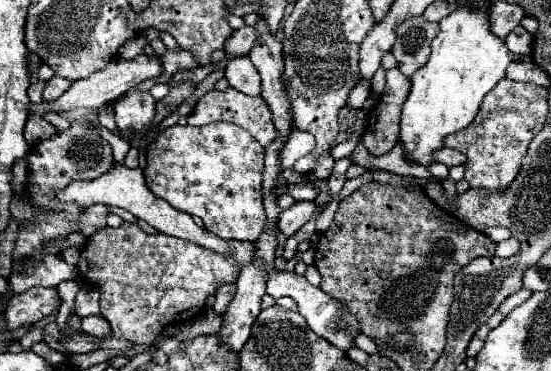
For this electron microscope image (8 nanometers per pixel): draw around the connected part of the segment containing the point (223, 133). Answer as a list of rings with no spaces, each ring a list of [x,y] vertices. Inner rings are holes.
[[[172,125],[148,147],[148,165],[144,175],[156,197],[168,201],[178,211],[200,217],[204,227],[220,239],[254,243],[266,223],[260,187],[262,169],[264,147],[238,125]]]

